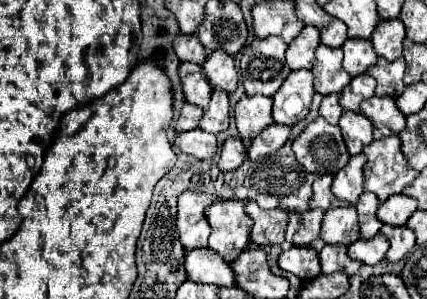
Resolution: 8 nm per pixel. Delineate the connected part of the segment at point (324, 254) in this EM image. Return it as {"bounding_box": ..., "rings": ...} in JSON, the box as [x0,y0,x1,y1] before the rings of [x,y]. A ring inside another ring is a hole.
{"bounding_box":[320,245,362,277],"rings":[[[324,245],[324,249],[320,251],[320,265],[322,265],[322,273],[346,273],[348,277],[354,275],[362,263],[352,261],[346,253],[346,247],[342,245]]]}

